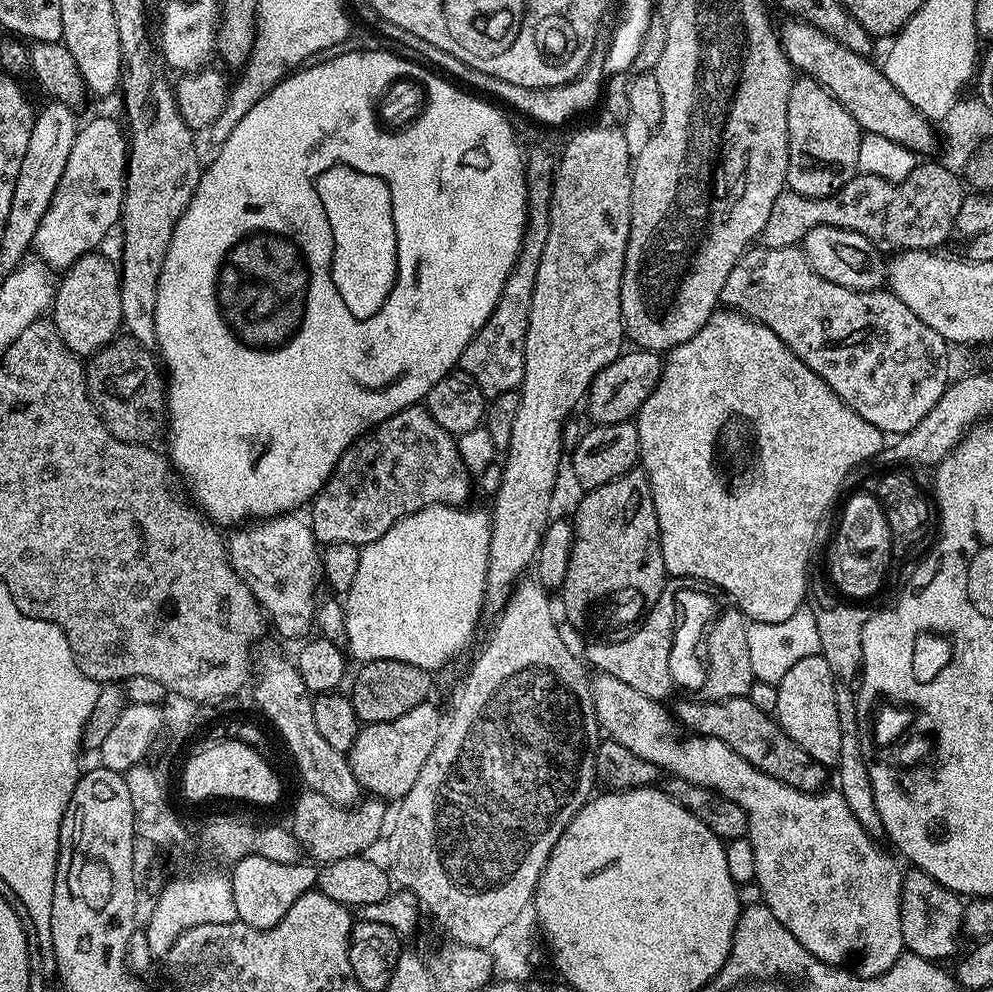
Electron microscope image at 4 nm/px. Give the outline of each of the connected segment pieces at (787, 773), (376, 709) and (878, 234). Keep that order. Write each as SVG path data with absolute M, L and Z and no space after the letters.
M747 696L729 700L684 700L674 708L674 716L685 733L713 736L718 742L726 742L726 746L742 754L750 766L762 770L762 774L768 774L770 778L778 778L778 782L786 782L786 786L794 786L803 792L819 792L825 787L825 765L814 762L814 758L794 743L769 713L758 710Z
M370 660L359 665L360 668L351 677L352 692L350 699L354 714L361 725L372 723L392 723L402 714L408 714L414 706L427 701L432 695L433 673L427 668L410 666L410 662L397 660Z
M924 162L917 163L916 168L904 181L892 183L886 178L876 177L874 174L860 172L854 178L850 178L850 182L846 182L846 186L842 186L834 194L823 196L822 198L810 198L803 196L791 190L785 190L778 194L778 198L774 198L774 207L770 210L770 218L766 218L766 226L764 227L764 235L762 237L762 244L765 248L795 248L803 241L806 234L810 234L810 230L814 230L814 226L838 226L842 230L854 230L858 234L862 234L862 238L866 238L870 243L880 249L885 254L895 254L898 252L909 252L910 250L922 250L927 252L929 250L939 249L939 244L944 244L948 240L948 235L953 235L956 219L958 218L958 210L962 210L962 202L966 195L966 184L959 175L950 173L945 166L939 162L932 162L932 164L924 164Z

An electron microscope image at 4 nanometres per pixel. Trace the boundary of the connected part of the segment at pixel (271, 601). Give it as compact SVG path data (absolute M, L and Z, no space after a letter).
M285 514L271 518L261 519L259 522L249 523L247 526L240 526L236 532L226 540L228 550L228 562L232 569L240 575L250 586L254 598L264 609L265 617L276 627L280 636L300 636L304 638L309 635L308 627L313 627L315 618L315 592L321 587L322 573L320 571L321 545L316 542L316 535L312 533L311 523L307 519L299 520L299 515Z

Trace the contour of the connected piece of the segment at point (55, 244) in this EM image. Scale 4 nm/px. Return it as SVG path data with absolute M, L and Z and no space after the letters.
M100 116L97 120L90 121L85 128L83 125L77 131L74 146L70 149L70 158L66 158L66 170L62 170L62 178L58 182L58 190L54 190L54 198L50 198L50 206L46 210L46 214L42 214L42 222L38 226L38 232L34 234L32 242L35 255L49 268L66 270L87 252L97 251L101 247L99 244L107 238L108 231L120 224L129 151L130 140L121 121L119 124L118 121L111 120L108 116Z

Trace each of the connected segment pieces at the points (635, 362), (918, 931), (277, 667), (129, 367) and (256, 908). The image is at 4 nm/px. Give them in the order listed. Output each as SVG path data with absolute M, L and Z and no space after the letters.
M637 348L621 353L592 379L584 404L592 420L590 422L595 425L622 424L633 419L640 411L642 402L656 388L662 368L663 357L659 353Z
M908 870L904 872L904 901L902 902L902 938L905 949L922 958L933 962L944 962L947 956L952 956L959 946L960 940L956 935L961 935L964 926L964 910L966 904L956 893L946 890L930 874L919 870Z
M266 645L261 652L259 649L255 653L254 683L251 688L257 706L264 711L265 718L276 727L277 734L284 739L284 744L288 747L301 778L304 779L303 787L317 791L338 807L353 807L362 796L360 784L355 780L347 755L334 750L334 746L327 744L326 738L322 738L322 733L318 731L314 722L313 693L306 690L306 682L302 682L295 663L289 657L287 660L274 645Z
M120 334L104 348L93 352L84 369L88 396L92 400L93 408L106 426L106 430L110 430L110 434L114 434L114 438L122 442L151 445L152 439L159 432L161 435L166 428L166 380L157 357L153 353L152 357L148 352L151 352L149 345L139 344L133 336Z
M246 855L233 863L229 873L238 920L254 929L272 929L286 916L290 906L316 882L315 869L303 863L282 864L262 855Z

